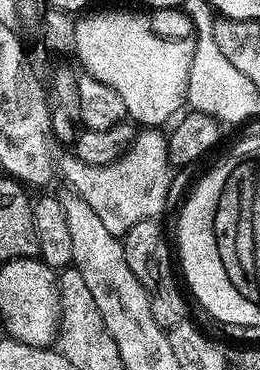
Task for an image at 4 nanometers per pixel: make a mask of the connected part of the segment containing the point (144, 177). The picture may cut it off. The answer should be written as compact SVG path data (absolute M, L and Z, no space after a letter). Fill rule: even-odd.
M144 129L128 143L126 150L112 163L94 167L84 164L68 153L61 161L64 179L69 188L77 191L98 213L102 225L110 229L118 237L123 237L128 230L143 219L156 219L164 211L168 203L168 186L172 183L170 164L168 161L168 140L165 132L160 129ZM170 171L170 172L168 172Z

